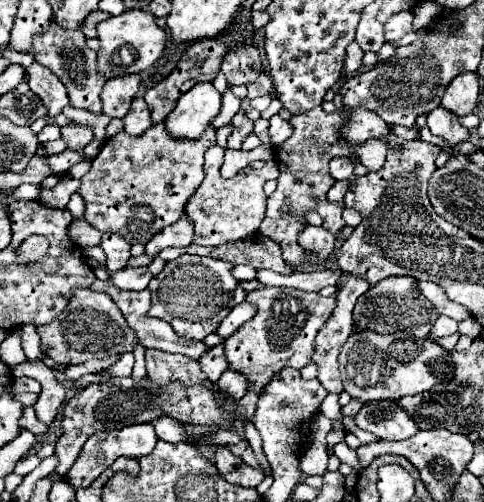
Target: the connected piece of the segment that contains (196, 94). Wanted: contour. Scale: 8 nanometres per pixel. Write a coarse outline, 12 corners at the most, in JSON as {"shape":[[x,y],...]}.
{"shape":[[213,84],[185,92],[165,128],[173,138],[195,140],[221,110]]}

